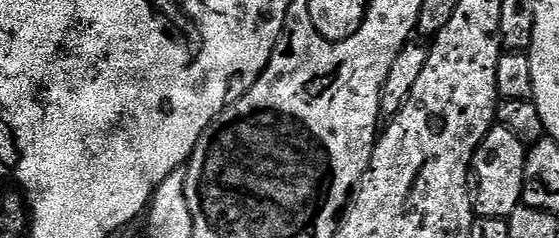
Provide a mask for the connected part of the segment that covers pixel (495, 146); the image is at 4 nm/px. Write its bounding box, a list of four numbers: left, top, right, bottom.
[472,124,527,219]

